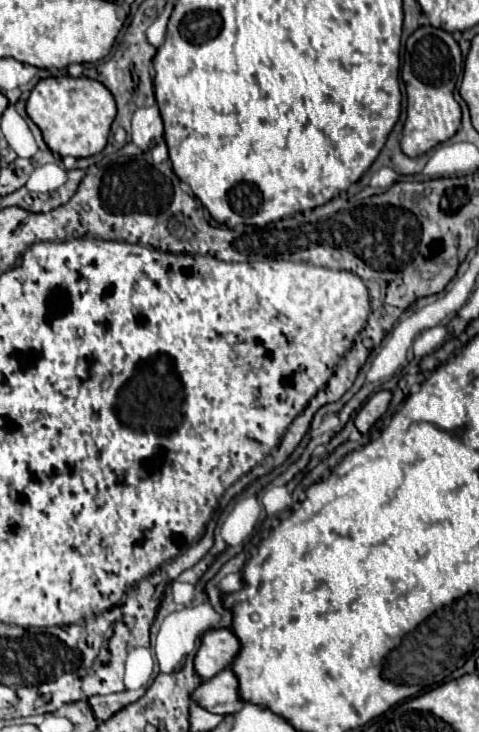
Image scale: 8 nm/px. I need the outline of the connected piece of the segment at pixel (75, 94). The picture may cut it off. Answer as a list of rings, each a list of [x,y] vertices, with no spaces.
[[[47,77],[41,79],[27,99],[27,115],[41,129],[47,147],[61,157],[91,157],[101,153],[109,139],[109,129],[115,119],[115,99],[111,91],[89,77]]]

